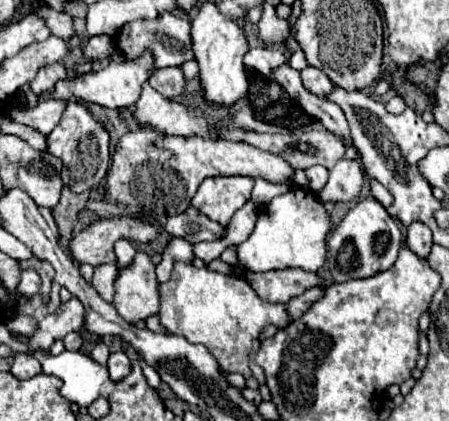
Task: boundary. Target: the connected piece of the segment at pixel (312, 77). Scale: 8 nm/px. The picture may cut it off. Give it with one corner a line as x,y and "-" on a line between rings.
307,66
301,70
301,80
303,80
303,86
317,96
325,94
325,90
329,90
329,86
333,86
331,80
327,78
327,74
313,66

